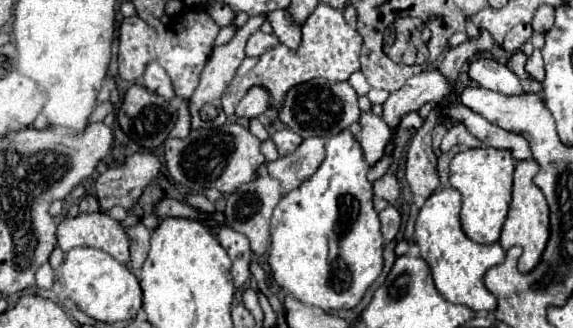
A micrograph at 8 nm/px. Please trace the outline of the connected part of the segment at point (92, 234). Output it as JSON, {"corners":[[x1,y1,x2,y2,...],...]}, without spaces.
{"corners":[[80,212,78,216,66,216,56,228,58,246,66,254,76,246,94,246,112,254,118,262,128,264,128,238,120,222,112,220,104,212]]}

